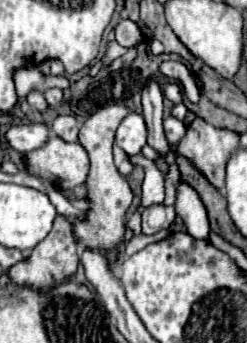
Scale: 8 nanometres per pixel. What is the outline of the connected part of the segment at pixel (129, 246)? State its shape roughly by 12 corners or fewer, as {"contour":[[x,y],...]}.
{"contour":[[168,230],[156,234],[135,235],[126,242],[126,252],[133,255],[152,242],[164,240]]}

